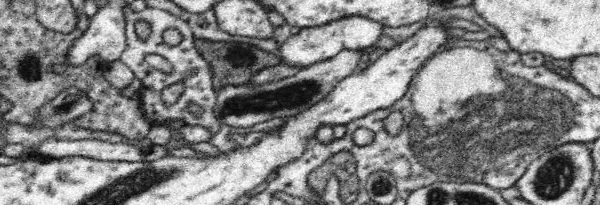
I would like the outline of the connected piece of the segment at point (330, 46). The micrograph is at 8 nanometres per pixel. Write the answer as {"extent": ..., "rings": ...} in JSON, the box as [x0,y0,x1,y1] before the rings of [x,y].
{"extent":[278,18,384,68],"rings":[[[345,18],[321,28],[303,28],[301,32],[288,37],[279,47],[278,59],[286,68],[307,68],[325,59],[333,58],[345,49],[365,49],[375,44],[382,36],[384,26],[367,18]]]}

